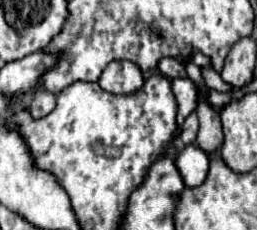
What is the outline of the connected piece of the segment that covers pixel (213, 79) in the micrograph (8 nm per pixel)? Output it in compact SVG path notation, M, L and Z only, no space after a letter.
M201 69L201 71L203 71L203 79L205 79L207 87L217 89L221 93L239 93L239 89L233 89L231 85L227 85L215 69Z

